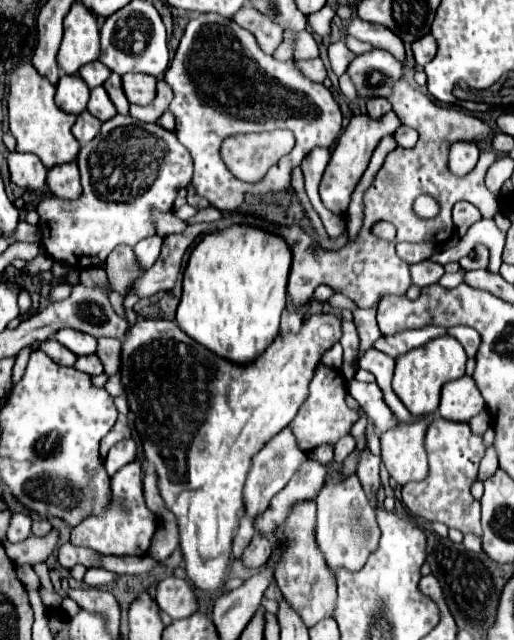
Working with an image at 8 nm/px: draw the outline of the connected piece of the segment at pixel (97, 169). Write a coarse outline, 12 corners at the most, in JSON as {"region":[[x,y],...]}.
{"region":[[116,115],[76,157],[82,195],[36,207],[42,247],[74,269],[156,235],[192,179],[172,131]]}

